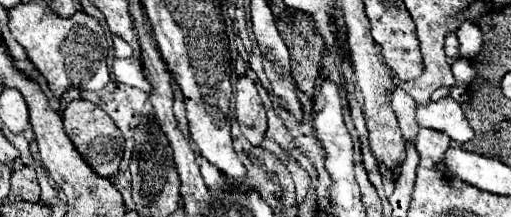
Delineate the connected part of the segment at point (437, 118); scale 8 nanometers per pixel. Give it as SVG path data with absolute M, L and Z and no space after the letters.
M452 97L438 99L434 103L418 107L416 121L422 127L442 131L442 133L446 133L448 137L452 137L454 141L460 141L460 143L466 143L474 137L474 131L472 131L468 119L466 119L462 107Z

